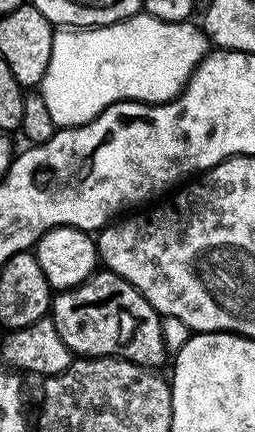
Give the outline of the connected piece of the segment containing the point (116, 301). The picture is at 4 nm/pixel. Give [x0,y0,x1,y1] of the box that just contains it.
[49,270,168,369]

